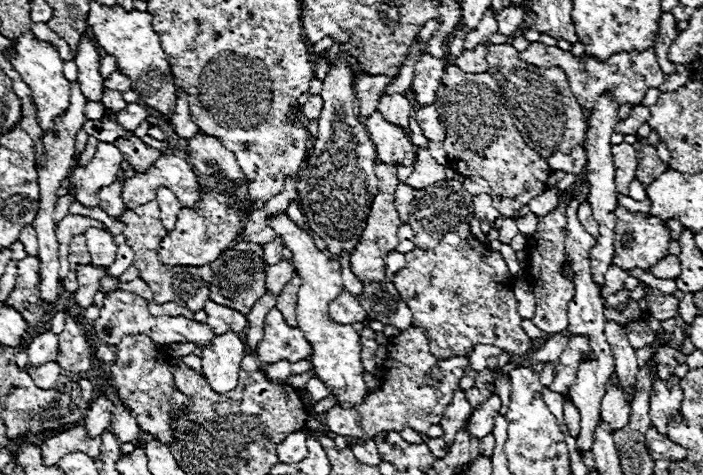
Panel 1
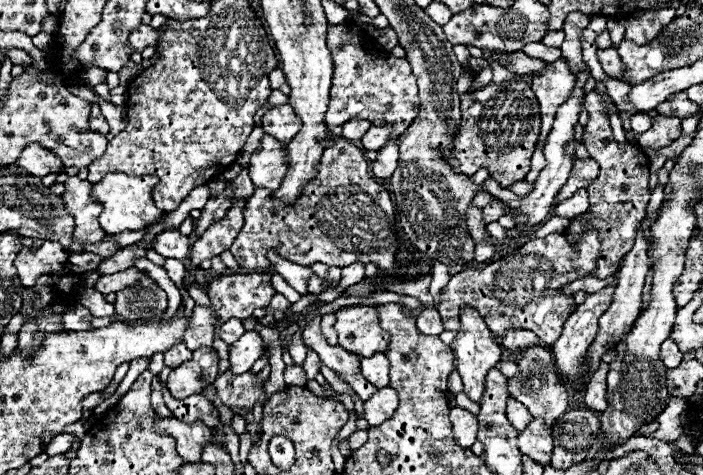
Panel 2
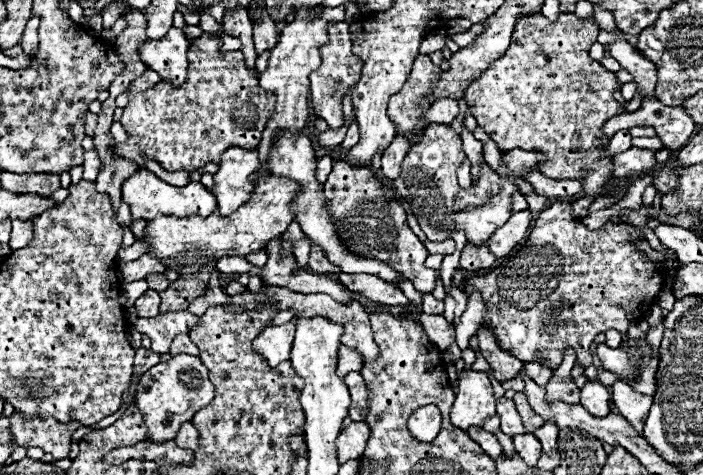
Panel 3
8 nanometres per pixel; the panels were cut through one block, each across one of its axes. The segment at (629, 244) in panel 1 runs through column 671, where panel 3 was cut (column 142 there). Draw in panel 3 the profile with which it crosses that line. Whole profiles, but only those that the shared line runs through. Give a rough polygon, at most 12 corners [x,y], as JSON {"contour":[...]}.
{"contour":[[266,176],[232,216],[160,216],[142,242],[192,276],[246,258],[294,220],[298,184]]}

